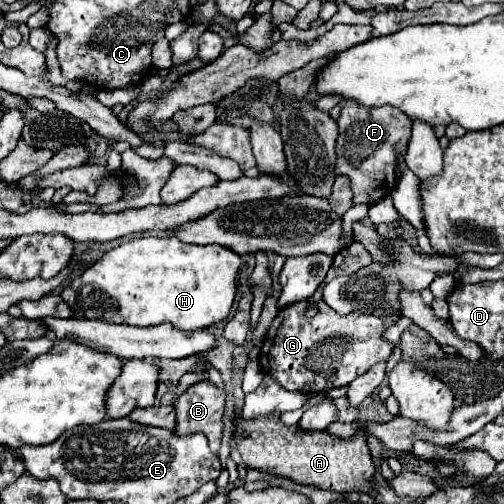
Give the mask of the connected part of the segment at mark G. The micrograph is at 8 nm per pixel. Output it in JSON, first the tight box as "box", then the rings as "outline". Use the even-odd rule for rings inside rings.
{"box":[259,288,399,394],"outline":[[[321,288],[311,296],[311,302],[317,302],[319,308],[317,316],[311,320],[305,318],[309,304],[305,300],[281,308],[265,336],[265,344],[259,354],[259,362],[265,374],[275,378],[285,390],[319,394],[329,388],[347,386],[357,376],[365,374],[369,368],[385,362],[391,356],[395,344],[383,340],[383,332],[393,326],[399,316],[377,318],[361,312],[339,316],[321,300]]]}

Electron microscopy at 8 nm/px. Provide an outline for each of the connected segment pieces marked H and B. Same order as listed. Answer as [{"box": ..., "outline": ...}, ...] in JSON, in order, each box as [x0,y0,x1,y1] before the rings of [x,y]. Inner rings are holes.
[{"box":[61,236,243,332],"outline":[[[143,236],[121,244],[91,264],[61,292],[77,318],[129,326],[173,324],[185,332],[205,330],[227,318],[243,260],[219,244],[183,244],[181,240]]]},{"box":[175,380,225,452],"outline":[[[203,380],[193,384],[183,396],[175,400],[177,414],[177,436],[187,436],[193,432],[203,432],[209,440],[211,452],[219,452],[221,430],[223,430],[223,408],[225,392],[213,382]]]}]

